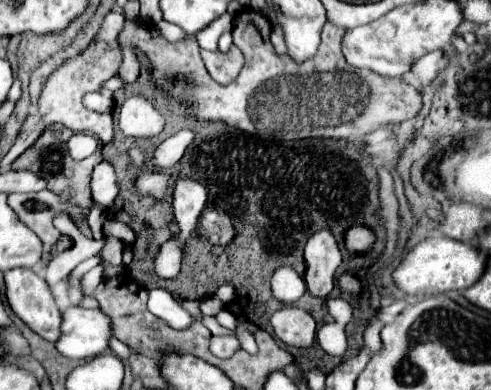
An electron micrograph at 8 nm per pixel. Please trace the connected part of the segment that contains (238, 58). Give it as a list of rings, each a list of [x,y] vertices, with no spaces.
[[[232,49],[230,53],[202,51],[202,59],[206,63],[208,73],[216,77],[216,81],[220,81],[222,85],[232,83],[244,65],[244,57],[238,53],[238,49]]]

